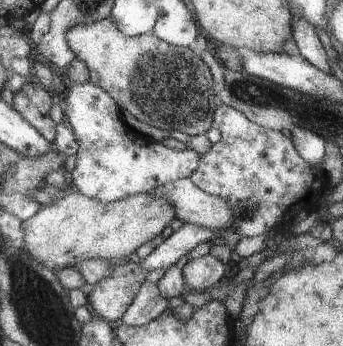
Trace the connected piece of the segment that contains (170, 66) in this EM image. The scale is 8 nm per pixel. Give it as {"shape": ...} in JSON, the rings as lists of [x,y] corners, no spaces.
{"shape":[[[111,16],[86,26],[72,26],[66,40],[77,59],[88,66],[89,82],[106,90],[121,110],[128,110],[144,124],[177,130],[188,138],[206,133],[215,125],[215,112],[223,102],[214,91],[210,68],[189,47],[173,46],[152,32],[125,36]]]}

